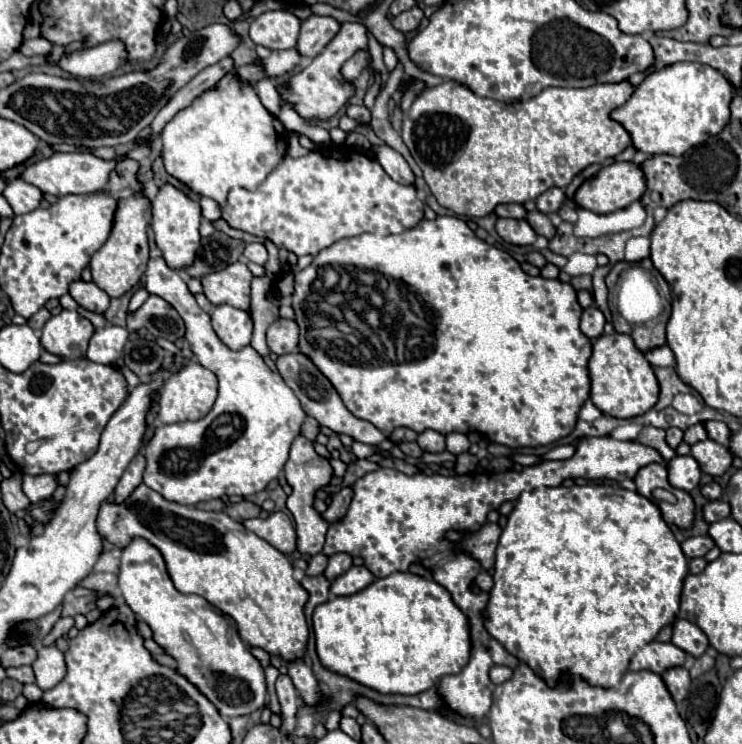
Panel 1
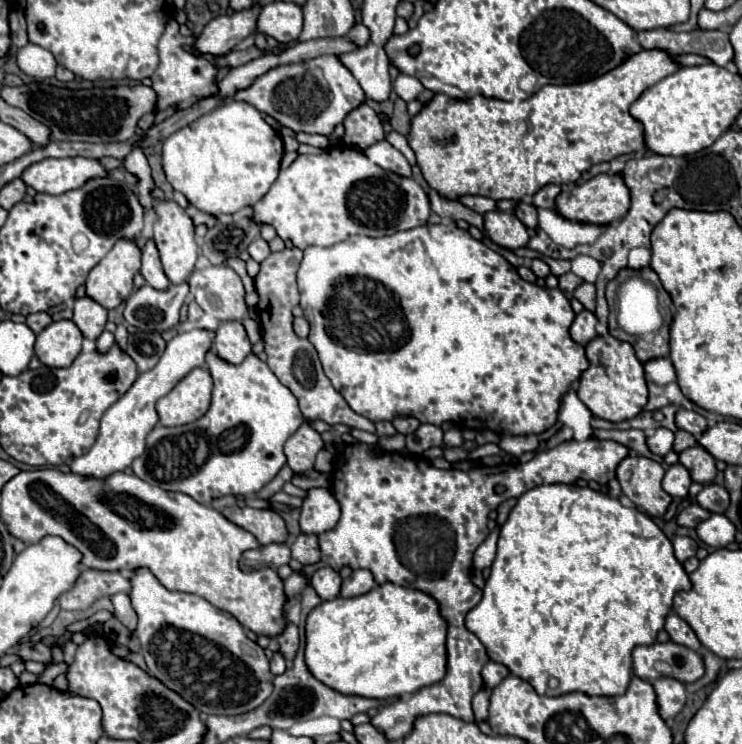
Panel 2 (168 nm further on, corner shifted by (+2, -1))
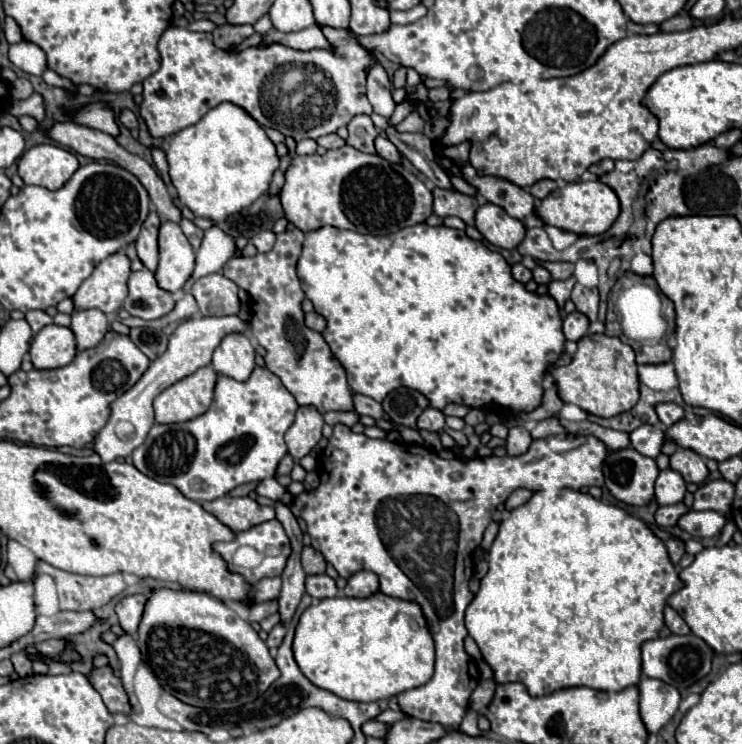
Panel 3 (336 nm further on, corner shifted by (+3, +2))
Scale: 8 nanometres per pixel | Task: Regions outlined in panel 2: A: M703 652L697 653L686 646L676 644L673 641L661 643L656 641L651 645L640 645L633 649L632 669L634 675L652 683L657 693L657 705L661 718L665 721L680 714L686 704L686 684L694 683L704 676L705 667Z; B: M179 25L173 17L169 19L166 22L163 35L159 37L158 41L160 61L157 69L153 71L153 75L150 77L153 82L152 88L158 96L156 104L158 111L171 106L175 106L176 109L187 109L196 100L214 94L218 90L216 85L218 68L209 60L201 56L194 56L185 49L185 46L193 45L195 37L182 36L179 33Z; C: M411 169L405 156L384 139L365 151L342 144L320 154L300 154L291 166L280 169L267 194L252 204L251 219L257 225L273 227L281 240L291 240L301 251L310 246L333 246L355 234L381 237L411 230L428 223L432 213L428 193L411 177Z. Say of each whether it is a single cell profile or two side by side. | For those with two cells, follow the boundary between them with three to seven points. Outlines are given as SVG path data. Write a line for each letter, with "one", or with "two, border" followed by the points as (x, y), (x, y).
A: two, border (652, 683), (658, 677), (669, 676), (675, 677), (685, 684)
B: one
C: two, border (364, 151), (363, 153), (382, 169), (387, 169), (401, 176), (410, 177)

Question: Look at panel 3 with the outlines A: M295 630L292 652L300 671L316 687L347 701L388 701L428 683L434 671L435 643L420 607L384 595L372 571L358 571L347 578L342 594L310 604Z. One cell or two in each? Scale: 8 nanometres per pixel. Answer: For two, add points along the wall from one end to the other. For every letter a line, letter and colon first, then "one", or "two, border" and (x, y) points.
A: two, border (380, 592), (375, 592), (366, 597), (345, 596), (341, 594)

